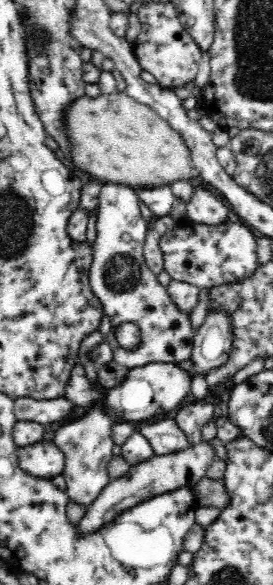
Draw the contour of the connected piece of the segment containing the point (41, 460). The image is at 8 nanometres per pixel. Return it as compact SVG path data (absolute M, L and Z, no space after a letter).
M52 441L18 449L17 461L24 472L46 480L62 475L65 469L64 453Z

